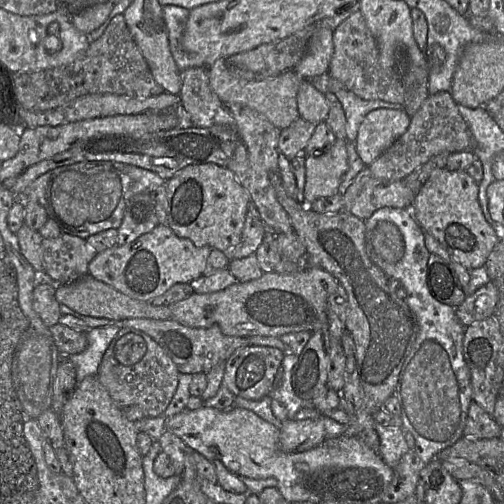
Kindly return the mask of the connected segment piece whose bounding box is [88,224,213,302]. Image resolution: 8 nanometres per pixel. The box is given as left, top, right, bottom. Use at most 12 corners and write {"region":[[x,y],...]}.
{"region":[[159,224],[88,274],[151,302],[202,276],[212,249]]}

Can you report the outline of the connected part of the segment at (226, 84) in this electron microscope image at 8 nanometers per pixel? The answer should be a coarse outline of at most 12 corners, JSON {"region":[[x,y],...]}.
{"region":[[226,58],[209,66],[220,99],[254,110],[280,130],[300,117],[294,68],[248,81]]}

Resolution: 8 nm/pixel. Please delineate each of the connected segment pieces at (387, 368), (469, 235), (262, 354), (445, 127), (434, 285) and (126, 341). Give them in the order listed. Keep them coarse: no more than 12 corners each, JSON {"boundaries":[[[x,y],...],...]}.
{"boundaries":[[[271,175],[307,260],[348,294],[346,328],[372,415],[419,333],[369,257],[365,222],[320,214]],[[434,170],[410,210],[455,261],[500,239],[466,170]],[[247,346],[225,361],[223,385],[260,400],[285,353]],[[450,92],[427,97],[369,164],[402,180],[436,155],[473,149]],[[435,253],[427,282],[439,301],[459,306],[467,296],[451,262]],[[122,327],[97,379],[119,407],[164,414],[177,366]]]}

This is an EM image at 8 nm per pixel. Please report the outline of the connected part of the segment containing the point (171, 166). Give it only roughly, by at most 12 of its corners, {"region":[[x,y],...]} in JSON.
{"region":[[216,124],[82,141],[20,174],[17,197],[48,171],[112,161],[165,180],[189,165],[226,167],[235,128]]}

